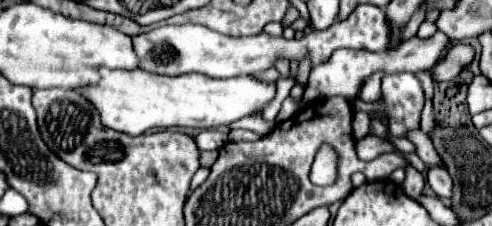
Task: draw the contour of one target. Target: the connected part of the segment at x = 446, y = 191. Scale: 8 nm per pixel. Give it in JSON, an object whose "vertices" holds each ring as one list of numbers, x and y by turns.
{"vertices":[[428,166,426,170,426,182,436,192,438,198,450,198,452,196,452,178,446,170,446,166]]}

